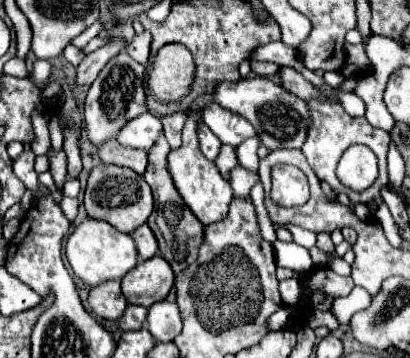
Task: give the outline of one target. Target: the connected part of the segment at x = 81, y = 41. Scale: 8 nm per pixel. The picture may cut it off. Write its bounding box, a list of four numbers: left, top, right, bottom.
[71,21,101,49]

